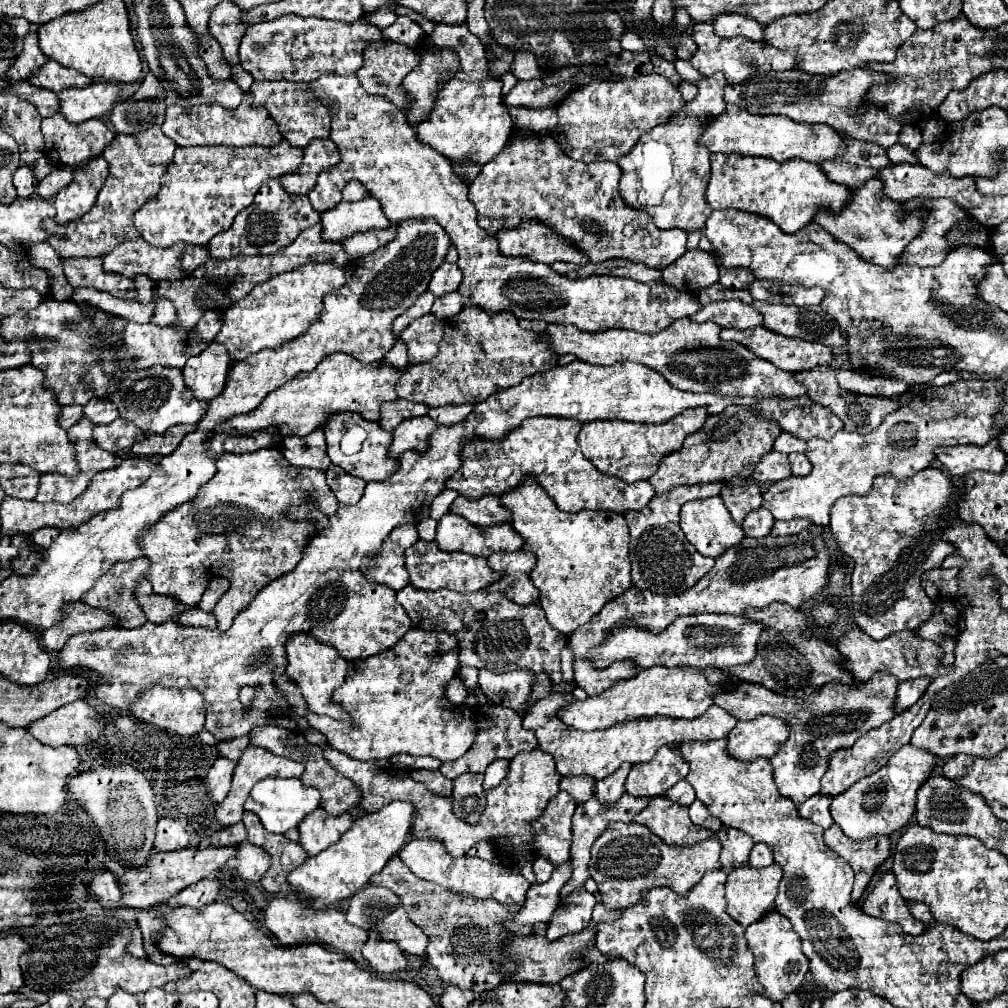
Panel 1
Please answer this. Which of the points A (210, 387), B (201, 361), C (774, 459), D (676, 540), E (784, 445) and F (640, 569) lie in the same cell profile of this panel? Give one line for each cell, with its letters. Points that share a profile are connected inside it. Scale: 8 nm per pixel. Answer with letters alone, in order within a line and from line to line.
A B
C
D F
E

